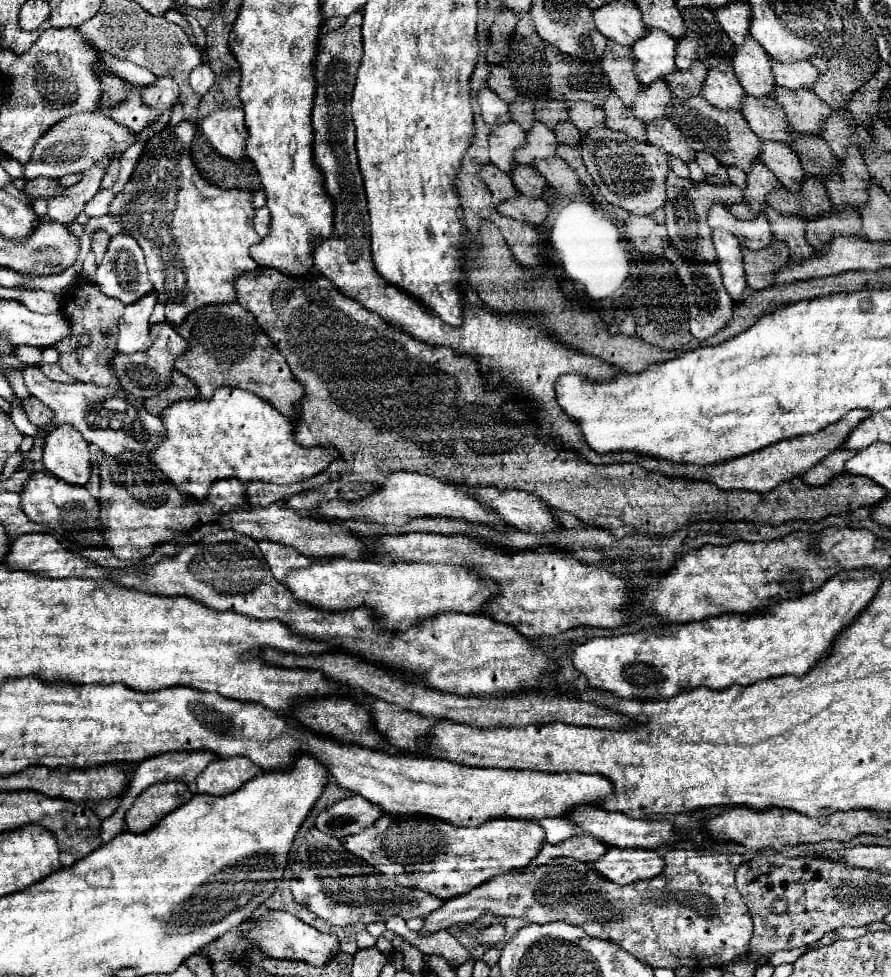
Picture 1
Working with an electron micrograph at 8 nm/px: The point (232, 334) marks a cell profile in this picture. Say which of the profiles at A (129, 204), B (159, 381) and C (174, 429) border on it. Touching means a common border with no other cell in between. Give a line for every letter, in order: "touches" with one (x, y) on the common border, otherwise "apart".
A: touches (214, 304)
B: touches (188, 347)
C: touches (251, 393)

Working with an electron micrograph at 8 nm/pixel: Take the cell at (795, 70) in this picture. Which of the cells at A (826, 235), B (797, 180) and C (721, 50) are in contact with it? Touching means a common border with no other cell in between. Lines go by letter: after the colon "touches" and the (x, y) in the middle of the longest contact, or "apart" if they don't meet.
A: apart
B: apart
C: apart

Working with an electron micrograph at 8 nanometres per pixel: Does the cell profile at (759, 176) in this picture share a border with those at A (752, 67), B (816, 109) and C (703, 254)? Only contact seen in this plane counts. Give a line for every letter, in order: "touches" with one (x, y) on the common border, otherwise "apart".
A: apart
B: apart
C: touches (741, 202)

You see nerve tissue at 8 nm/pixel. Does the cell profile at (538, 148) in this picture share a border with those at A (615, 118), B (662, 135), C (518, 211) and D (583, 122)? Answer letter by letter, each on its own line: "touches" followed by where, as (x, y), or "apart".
A: apart
B: apart
C: apart
D: apart

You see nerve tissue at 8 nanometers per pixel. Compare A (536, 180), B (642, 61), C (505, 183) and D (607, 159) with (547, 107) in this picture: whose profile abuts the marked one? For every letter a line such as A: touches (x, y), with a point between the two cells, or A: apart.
A: apart
B: apart
C: apart
D: apart

